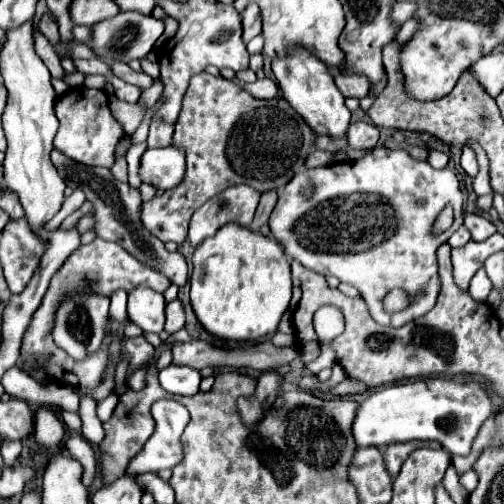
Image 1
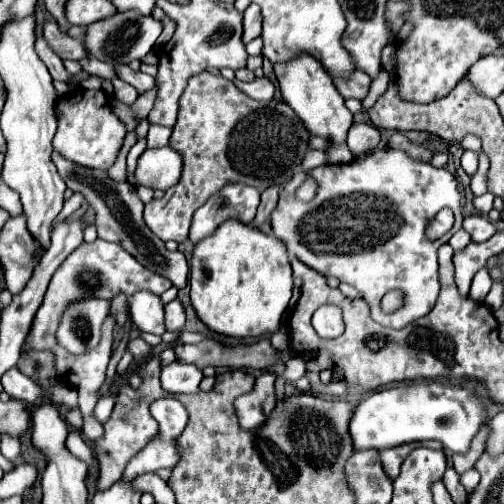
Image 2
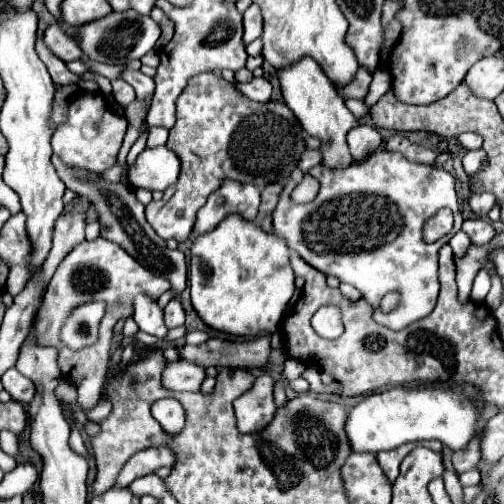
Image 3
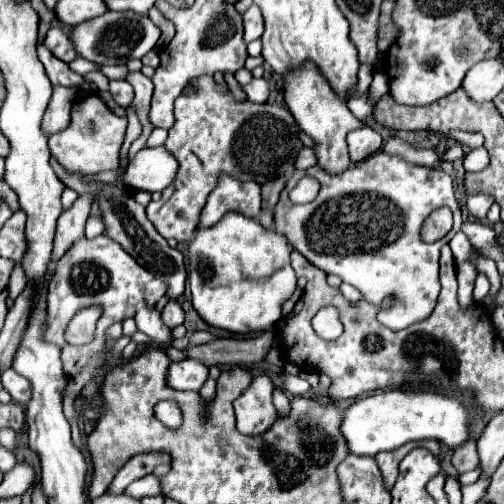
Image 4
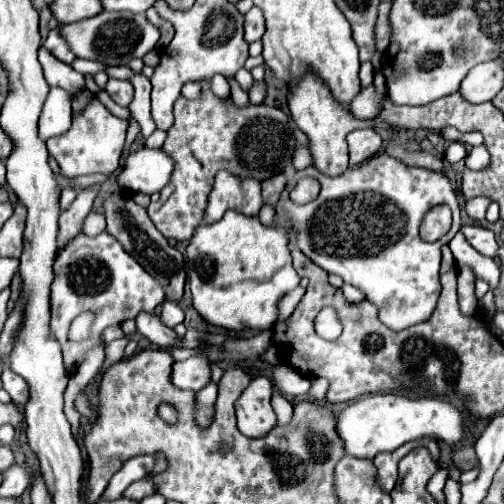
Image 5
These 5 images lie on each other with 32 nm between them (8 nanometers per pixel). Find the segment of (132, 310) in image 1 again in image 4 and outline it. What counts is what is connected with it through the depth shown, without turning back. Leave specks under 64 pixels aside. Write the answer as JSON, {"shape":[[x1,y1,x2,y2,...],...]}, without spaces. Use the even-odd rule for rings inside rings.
{"shape":[[140,300,136,316,134,316,138,330,154,338,154,342,170,342,170,330,162,322,160,310,156,306,144,306,144,304,146,302]]}

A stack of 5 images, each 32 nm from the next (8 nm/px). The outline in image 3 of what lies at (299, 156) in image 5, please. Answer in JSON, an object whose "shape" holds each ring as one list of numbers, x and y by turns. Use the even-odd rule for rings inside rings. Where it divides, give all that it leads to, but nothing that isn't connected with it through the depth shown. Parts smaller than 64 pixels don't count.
{"shape":[[306,149,300,158,298,167,306,173,312,167,319,165,321,160,322,156,319,150]]}

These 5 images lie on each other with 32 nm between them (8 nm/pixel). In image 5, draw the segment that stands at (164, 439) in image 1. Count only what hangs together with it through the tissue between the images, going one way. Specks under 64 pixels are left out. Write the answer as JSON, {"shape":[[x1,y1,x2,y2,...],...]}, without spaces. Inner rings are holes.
{"shape":[[160,404,160,406,158,406,158,414,164,418,166,424,176,424,176,422,178,422,178,412,176,412,176,408,170,406,170,404],[134,456,134,458,130,458,116,474,114,474,114,478,110,480,110,484,108,484,108,488,106,488,106,492,102,494,104,498,108,498,108,500,112,500,112,498,120,498,122,496,122,492,132,484,132,482,136,482,136,480,140,480,140,478,144,478,144,476,148,476,150,472,152,472,152,468,154,468,154,462,156,462,156,456]]}

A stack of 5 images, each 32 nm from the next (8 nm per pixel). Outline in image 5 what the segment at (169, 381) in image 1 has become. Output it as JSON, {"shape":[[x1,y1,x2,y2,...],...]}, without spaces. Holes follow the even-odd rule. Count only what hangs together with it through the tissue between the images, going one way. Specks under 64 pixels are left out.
{"shape":[[192,356,184,362,174,362,170,380,176,388,198,392,210,382,210,362,202,356]]}

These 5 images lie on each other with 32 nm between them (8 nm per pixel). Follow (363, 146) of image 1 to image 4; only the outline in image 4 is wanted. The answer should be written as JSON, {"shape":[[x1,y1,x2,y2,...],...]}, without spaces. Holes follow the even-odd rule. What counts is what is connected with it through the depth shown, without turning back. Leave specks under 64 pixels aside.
{"shape":[[362,126,348,134,348,146,350,146,352,164,356,164,374,154,382,146,382,138,372,126]]}

